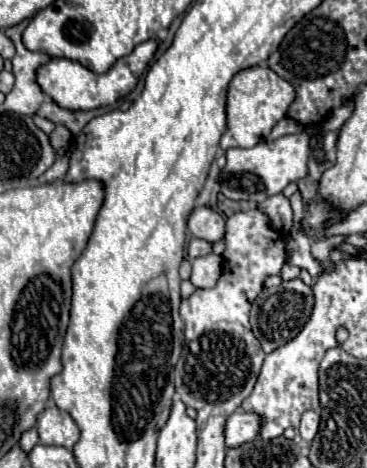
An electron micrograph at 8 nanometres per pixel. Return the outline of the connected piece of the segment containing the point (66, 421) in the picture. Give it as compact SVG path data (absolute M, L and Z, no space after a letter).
M47 407L37 419L37 429L43 445L59 445L65 449L73 449L79 439L79 429L75 421L59 407Z

